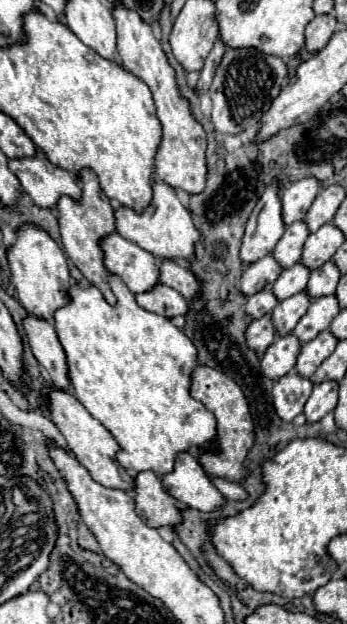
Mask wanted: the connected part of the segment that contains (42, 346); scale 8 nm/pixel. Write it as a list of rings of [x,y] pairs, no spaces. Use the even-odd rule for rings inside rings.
[[[27,314],[23,318],[23,328],[29,338],[31,350],[39,364],[45,368],[47,376],[51,378],[51,384],[59,386],[61,390],[69,390],[67,358],[63,354],[63,348],[59,346],[59,340],[55,338],[53,324],[39,316]]]

